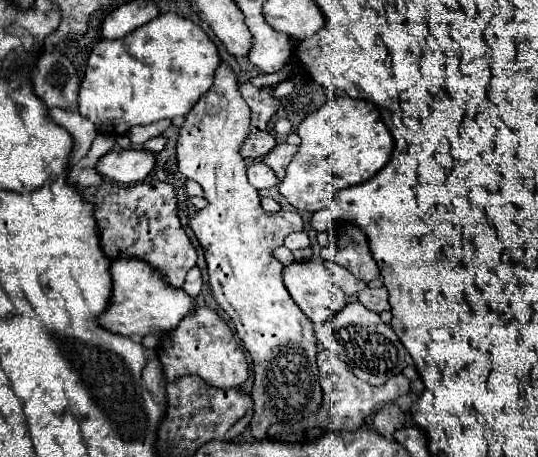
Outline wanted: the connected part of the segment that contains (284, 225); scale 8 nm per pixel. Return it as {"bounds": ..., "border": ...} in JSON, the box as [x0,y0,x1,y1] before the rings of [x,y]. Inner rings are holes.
{"bounds":[176,64,322,440],"border":[[[220,64],[216,70],[216,78],[212,88],[198,100],[198,104],[186,114],[186,122],[180,128],[178,144],[176,144],[176,160],[178,172],[186,178],[196,180],[210,202],[208,208],[196,212],[190,220],[190,226],[204,248],[204,256],[208,262],[208,278],[210,288],[216,302],[226,310],[232,318],[238,338],[244,342],[246,350],[254,362],[254,418],[250,424],[252,436],[256,440],[268,438],[268,428],[276,422],[290,422],[308,418],[322,404],[322,388],[320,388],[320,372],[316,366],[316,336],[312,322],[302,314],[302,310],[294,304],[286,286],[282,284],[282,264],[272,258],[272,250],[282,246],[284,238],[292,232],[302,230],[302,218],[298,212],[264,212],[260,206],[258,190],[246,178],[246,162],[240,156],[240,148],[248,138],[250,130],[250,108],[238,92],[238,78],[228,64]]]}

